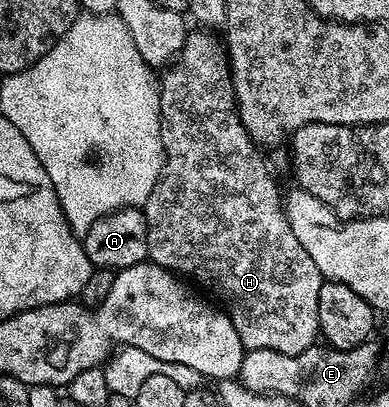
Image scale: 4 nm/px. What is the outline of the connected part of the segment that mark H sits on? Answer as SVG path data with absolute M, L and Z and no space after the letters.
M190 32L186 36L183 47L177 52L176 58L169 62L167 68L159 77L161 87L161 134L163 135L163 147L165 148L165 162L161 168L159 179L143 207L147 219L148 260L152 261L154 265L168 269L170 273L178 274L190 282L198 281L203 288L210 289L218 297L216 300L223 306L224 312L228 313L235 331L239 331L239 339L246 351L266 349L267 351L279 351L283 355L294 357L303 351L314 348L315 342L318 340L317 308L319 307L319 287L323 278L319 267L315 267L311 255L307 255L307 251L303 251L303 243L299 243L299 239L295 239L295 233L291 231L291 227L285 218L285 211L279 193L277 197L277 185L273 182L273 177L269 174L264 159L257 154L260 153L258 146L254 145L239 119L237 100L233 94L233 80L229 74L229 58L224 44L218 38L216 41L213 38L216 36L212 32L197 32L201 33Z

